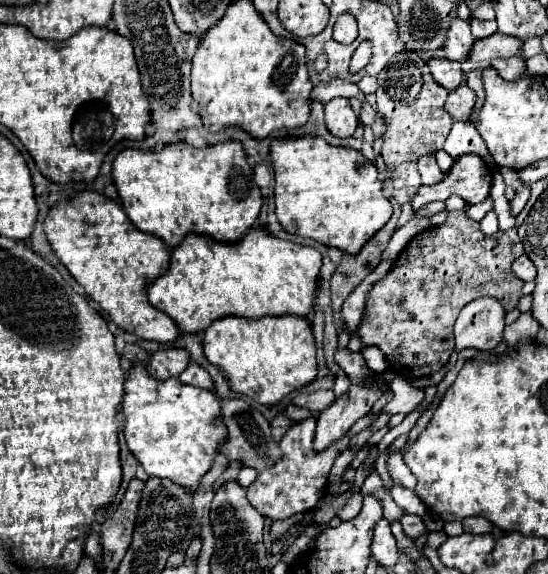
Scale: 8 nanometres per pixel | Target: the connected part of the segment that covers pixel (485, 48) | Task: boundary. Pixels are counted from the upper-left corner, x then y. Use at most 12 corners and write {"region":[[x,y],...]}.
{"region":[[494,33],[474,43],[470,61],[522,57],[522,41]]}

